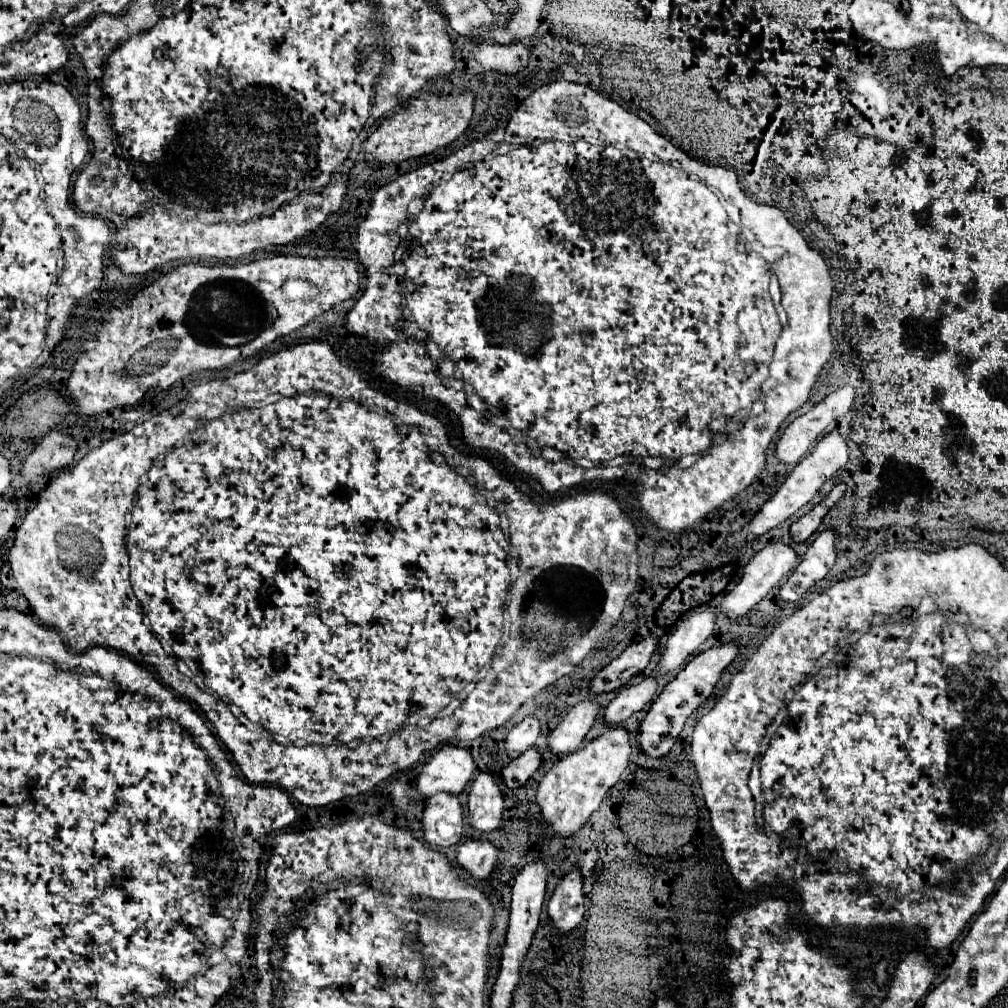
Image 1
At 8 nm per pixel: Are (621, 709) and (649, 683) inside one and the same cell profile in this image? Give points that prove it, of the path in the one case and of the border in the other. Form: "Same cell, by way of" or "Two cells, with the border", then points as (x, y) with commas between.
Same cell, by way of (618, 707)

